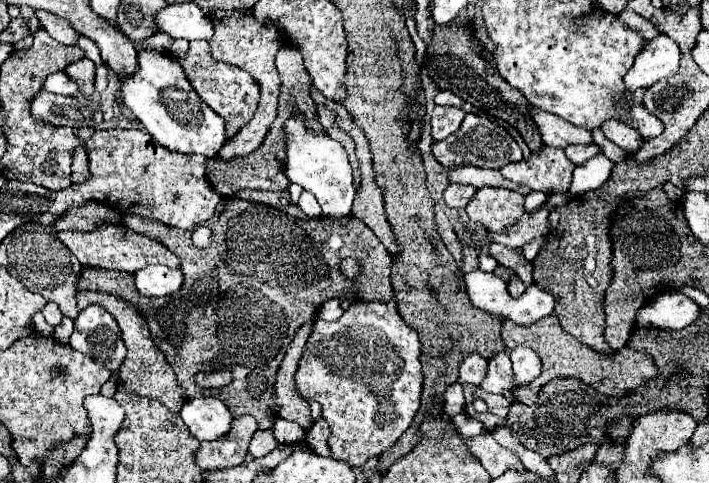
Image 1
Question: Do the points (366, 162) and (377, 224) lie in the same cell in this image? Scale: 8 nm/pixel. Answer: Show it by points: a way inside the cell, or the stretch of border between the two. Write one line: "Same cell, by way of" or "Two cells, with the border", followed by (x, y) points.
Same cell, by way of (368, 193)

